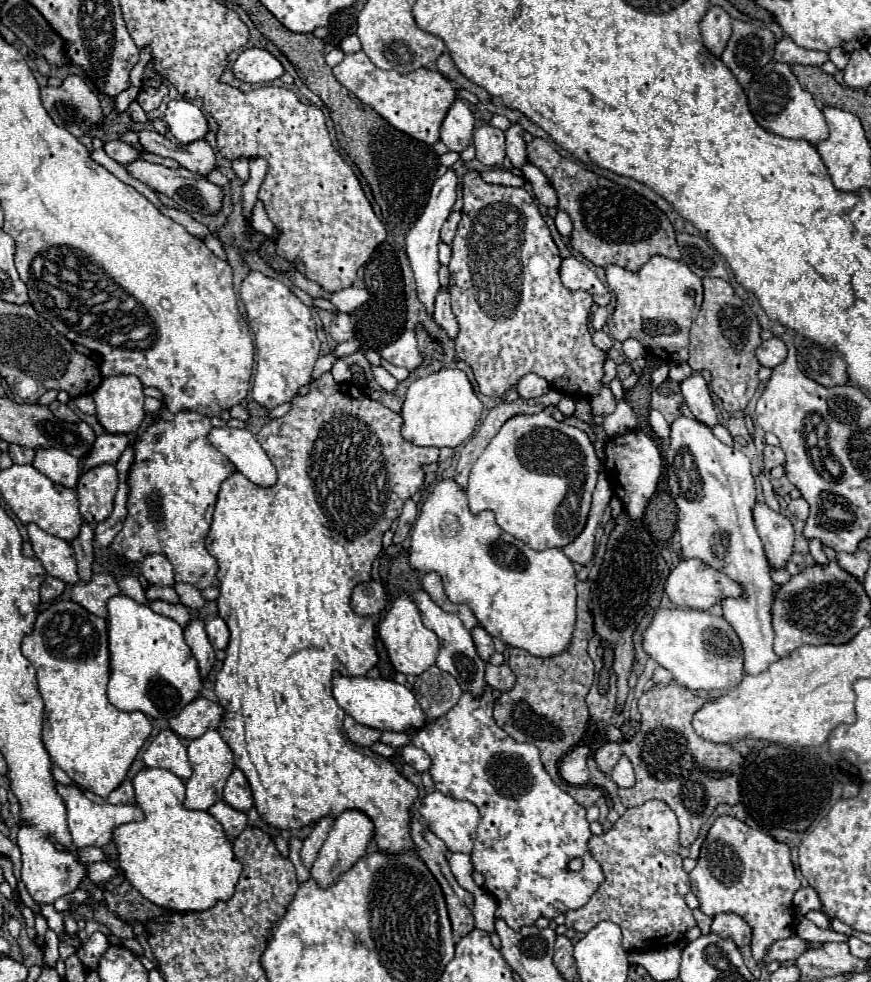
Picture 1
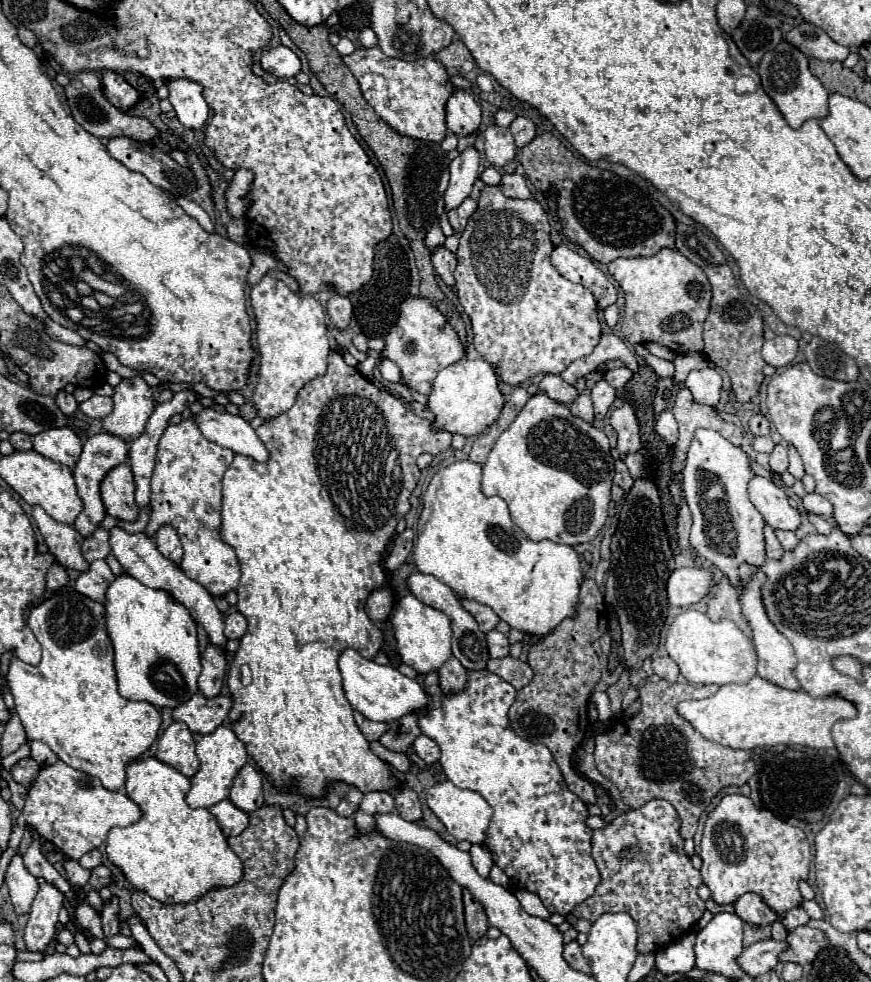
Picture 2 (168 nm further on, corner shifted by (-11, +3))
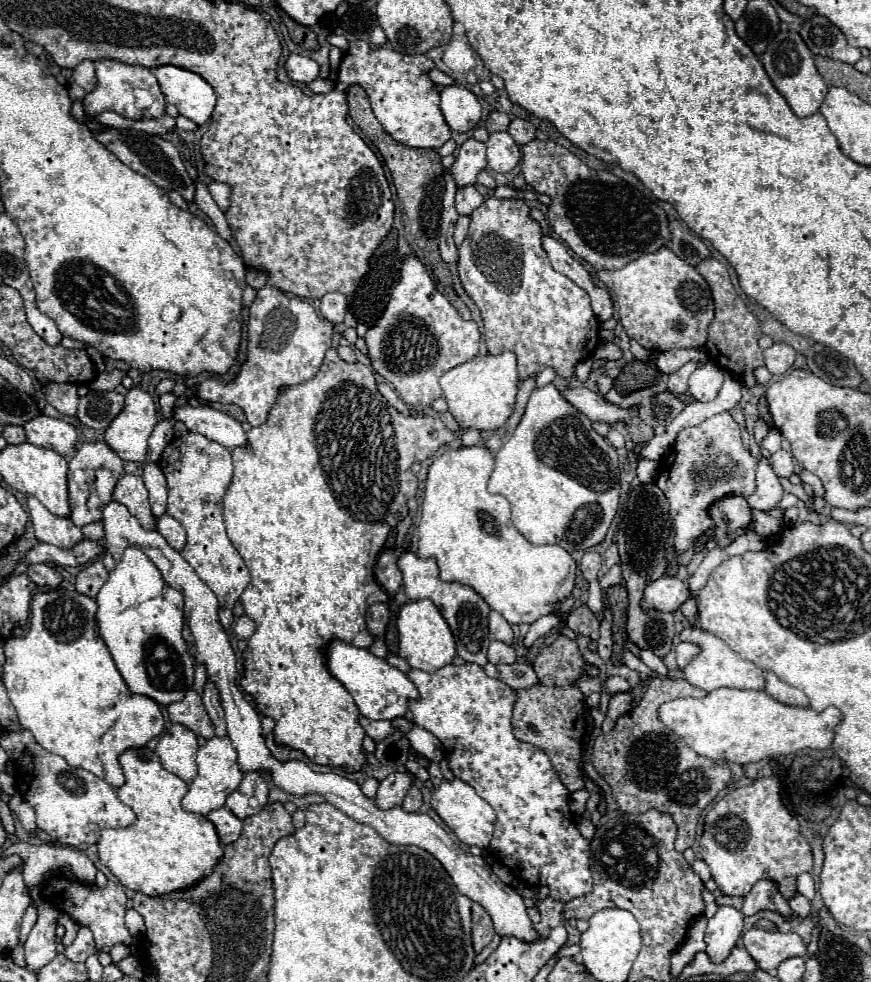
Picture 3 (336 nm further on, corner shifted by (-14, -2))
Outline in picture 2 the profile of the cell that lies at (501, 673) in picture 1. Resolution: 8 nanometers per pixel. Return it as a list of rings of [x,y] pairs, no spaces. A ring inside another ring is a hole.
[[[503,657],[503,659],[491,659],[487,663],[487,671],[499,675],[501,679],[505,679],[507,683],[511,683],[515,689],[525,687],[531,679],[533,679],[533,671],[531,667],[521,661],[521,659],[513,659],[513,657]]]

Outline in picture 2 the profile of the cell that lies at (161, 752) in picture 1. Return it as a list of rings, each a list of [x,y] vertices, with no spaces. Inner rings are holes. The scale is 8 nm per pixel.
[[[171,723],[157,743],[155,757],[185,777],[193,777],[199,771],[199,759],[195,755],[195,741],[185,723]]]

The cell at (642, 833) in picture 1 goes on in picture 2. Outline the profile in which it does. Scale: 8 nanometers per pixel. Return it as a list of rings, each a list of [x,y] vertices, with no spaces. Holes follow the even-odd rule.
[[[653,799],[639,809],[619,815],[607,827],[593,831],[593,859],[599,867],[601,883],[593,897],[573,909],[573,915],[595,923],[603,913],[627,911],[637,923],[639,953],[655,953],[659,951],[655,947],[687,933],[705,913],[705,903],[697,895],[703,883],[701,873],[683,851],[679,827],[681,819],[675,807],[665,799]],[[653,935],[655,939],[651,939]]]

